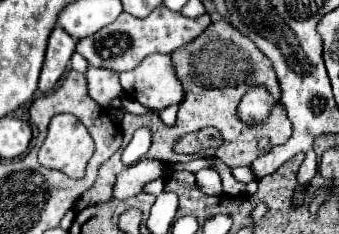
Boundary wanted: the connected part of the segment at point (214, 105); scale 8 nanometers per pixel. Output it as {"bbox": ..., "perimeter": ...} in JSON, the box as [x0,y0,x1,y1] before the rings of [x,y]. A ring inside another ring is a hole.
{"bbox":[77,21,291,209],"perimeter":[[[227,21],[211,23],[195,41],[177,49],[175,53],[171,53],[171,57],[173,57],[173,67],[177,71],[177,77],[181,79],[183,89],[185,89],[185,97],[181,101],[176,123],[172,127],[166,126],[157,112],[144,116],[126,112],[121,123],[123,133],[121,148],[109,161],[105,161],[101,165],[97,183],[79,197],[77,209],[85,209],[89,205],[99,205],[99,203],[105,203],[111,199],[115,177],[123,171],[123,168],[127,168],[121,161],[121,153],[132,139],[134,131],[139,127],[149,127],[152,131],[151,149],[145,157],[157,159],[163,163],[167,162],[166,164],[185,163],[200,156],[200,154],[177,154],[173,151],[173,145],[179,138],[189,133],[195,133],[203,127],[219,129],[221,139],[223,139],[221,147],[209,148],[204,153],[207,153],[206,156],[219,157],[227,165],[251,165],[251,161],[255,161],[259,155],[263,155],[279,143],[285,143],[291,137],[291,121],[287,117],[287,111],[281,105],[281,89],[279,89],[279,81],[275,77],[275,69],[273,69],[271,61],[255,47],[253,41],[249,41],[245,35],[241,35]],[[255,85],[267,85],[267,89],[271,89],[271,95],[275,97],[275,109],[271,109],[271,117],[267,121],[263,121],[263,125],[259,125],[259,127],[243,125],[243,121],[239,121],[239,115],[237,115],[237,105],[239,105],[241,97],[247,93],[247,89],[251,89]],[[262,137],[269,137],[270,145],[266,149],[258,147],[258,141]]]}

